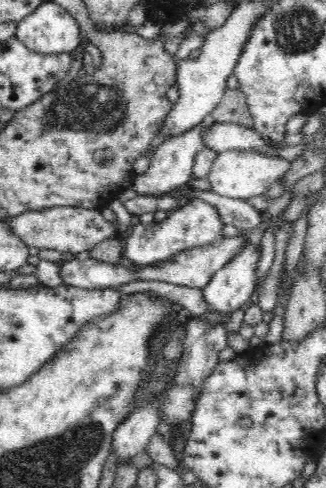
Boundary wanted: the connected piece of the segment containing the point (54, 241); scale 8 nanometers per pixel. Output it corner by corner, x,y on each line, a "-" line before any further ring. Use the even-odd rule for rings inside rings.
69,206
32,210
20,216
6,218
4,221
28,247
52,249
74,255
90,251
104,240
114,239
114,234
120,229
116,222
106,220
101,210

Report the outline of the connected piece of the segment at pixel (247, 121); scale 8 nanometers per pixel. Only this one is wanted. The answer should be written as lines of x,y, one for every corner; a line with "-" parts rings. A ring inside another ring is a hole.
227,88
211,116
218,123
238,124
244,127
253,127
254,125
254,119
250,115
246,97
239,88

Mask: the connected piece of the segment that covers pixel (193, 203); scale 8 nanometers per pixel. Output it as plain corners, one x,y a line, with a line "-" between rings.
190,198
176,210
169,212
169,216
159,223
142,224
137,222
133,226
132,233
126,240
123,256
130,260
131,265
155,265
167,261
170,257
192,250
192,248
208,248
210,244
216,244
224,240
222,235
223,222
220,213
214,205
208,204
200,198

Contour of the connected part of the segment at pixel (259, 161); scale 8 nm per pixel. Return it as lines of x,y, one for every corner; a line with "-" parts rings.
228,150
220,152
212,163
209,181
212,191
222,196
248,200
249,198
264,195
270,186
282,179
282,176
291,168
291,162
283,157
268,157
256,152
242,150

